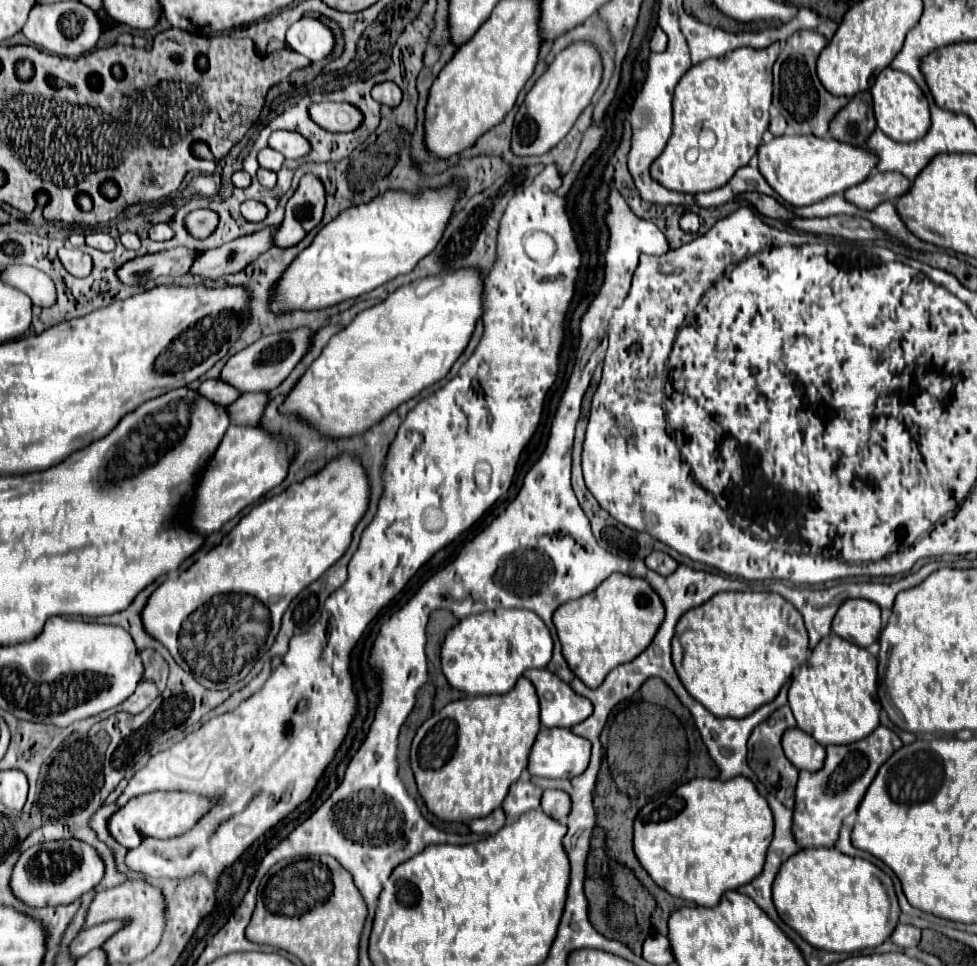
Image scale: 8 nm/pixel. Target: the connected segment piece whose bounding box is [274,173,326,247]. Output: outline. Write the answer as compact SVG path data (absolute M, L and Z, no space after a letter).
M306 173L300 179L296 193L286 205L286 217L280 231L274 235L276 247L296 245L310 233L320 221L324 211L324 185L312 173Z

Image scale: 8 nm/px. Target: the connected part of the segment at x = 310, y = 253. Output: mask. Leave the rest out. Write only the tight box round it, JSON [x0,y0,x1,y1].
[270,185,458,315]

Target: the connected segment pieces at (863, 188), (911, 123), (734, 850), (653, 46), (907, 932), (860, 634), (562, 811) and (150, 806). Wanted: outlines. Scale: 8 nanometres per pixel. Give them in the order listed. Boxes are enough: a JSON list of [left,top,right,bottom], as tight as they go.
[[844,173,910,211],[870,67,930,141],[632,777,774,907],[650,27,668,53],[890,925,920,947],[832,599,880,647],[540,789,570,821],[108,793,212,849]]

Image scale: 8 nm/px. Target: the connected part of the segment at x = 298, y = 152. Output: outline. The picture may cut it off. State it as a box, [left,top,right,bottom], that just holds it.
[268,131,310,159]

